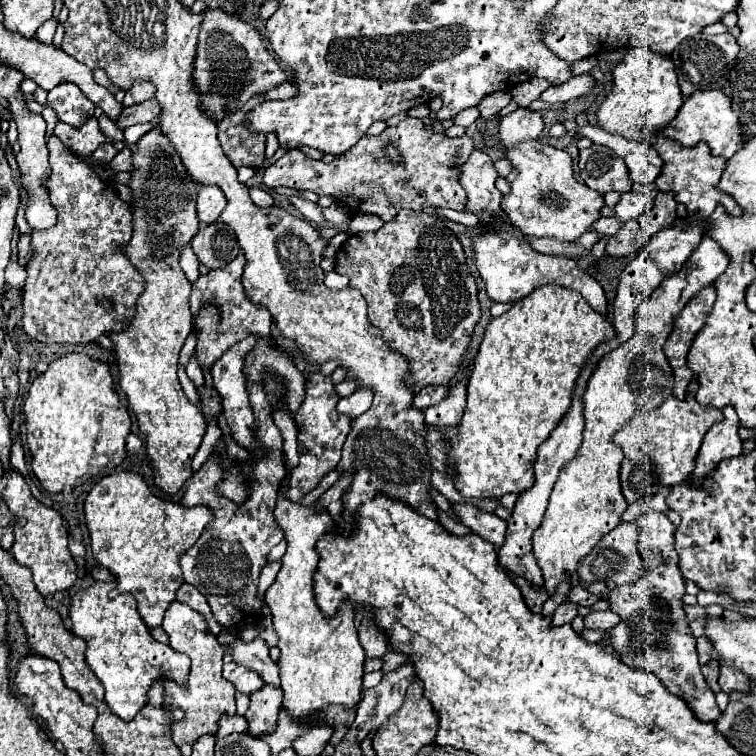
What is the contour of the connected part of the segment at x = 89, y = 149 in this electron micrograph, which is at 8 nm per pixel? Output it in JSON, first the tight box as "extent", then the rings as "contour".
{"extent":[54,118,106,158],"contour":[[[90,118],[82,128],[72,128],[64,122],[58,122],[58,126],[54,128],[54,134],[80,158],[86,158],[88,154],[92,154],[106,140],[96,118]]]}

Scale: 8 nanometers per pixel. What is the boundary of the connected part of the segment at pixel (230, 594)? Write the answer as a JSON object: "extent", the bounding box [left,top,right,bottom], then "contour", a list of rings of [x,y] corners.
{"extent":[180,432,286,632],"contour":[[[280,432],[274,434],[258,434],[256,436],[262,446],[270,448],[268,460],[258,460],[250,466],[240,464],[242,472],[248,476],[250,498],[244,506],[228,502],[226,498],[216,496],[216,484],[222,480],[222,468],[212,458],[208,460],[200,472],[196,472],[186,482],[186,492],[180,500],[182,506],[210,506],[214,512],[214,520],[202,532],[202,538],[180,558],[180,566],[184,570],[184,580],[198,588],[200,594],[208,600],[214,618],[220,626],[232,632],[242,632],[248,624],[254,624],[252,618],[262,618],[262,600],[258,596],[258,576],[266,564],[268,552],[284,538],[282,528],[278,528],[274,520],[274,506],[278,500],[278,484],[284,478],[286,470],[282,468],[282,438]]]}

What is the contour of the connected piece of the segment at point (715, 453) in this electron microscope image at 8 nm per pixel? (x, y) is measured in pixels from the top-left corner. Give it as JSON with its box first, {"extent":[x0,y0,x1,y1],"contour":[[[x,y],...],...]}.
{"extent":[690,406,742,486],"contour":[[[726,406],[724,420],[716,422],[704,436],[702,448],[696,458],[694,474],[690,474],[690,486],[702,486],[702,482],[714,472],[718,462],[726,458],[734,458],[742,450],[742,440],[738,438],[738,418],[732,406]]]}

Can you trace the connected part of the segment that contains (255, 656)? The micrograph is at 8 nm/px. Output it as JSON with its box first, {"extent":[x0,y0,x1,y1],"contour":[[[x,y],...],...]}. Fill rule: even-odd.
{"extent":[228,636,280,686],"contour":[[[256,636],[250,642],[244,642],[240,638],[236,638],[232,644],[228,644],[230,652],[232,652],[232,660],[236,664],[248,666],[252,670],[256,670],[262,680],[270,686],[278,686],[280,678],[278,678],[278,666],[274,660],[270,660],[268,656],[268,646],[264,642],[264,638]]]}

